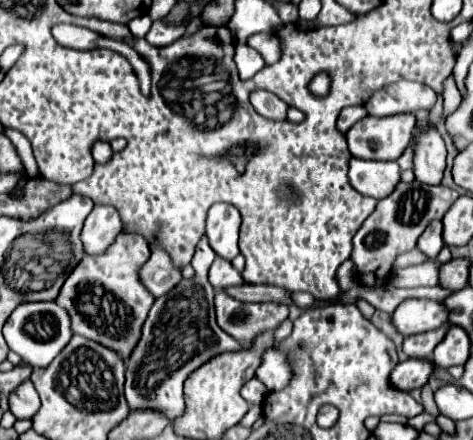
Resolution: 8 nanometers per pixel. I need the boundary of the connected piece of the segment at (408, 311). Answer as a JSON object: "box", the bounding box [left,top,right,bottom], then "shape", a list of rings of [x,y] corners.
{"box":[390,298,448,336],"shape":[[[406,298],[390,318],[402,336],[412,336],[446,326],[448,308],[438,300]]]}

